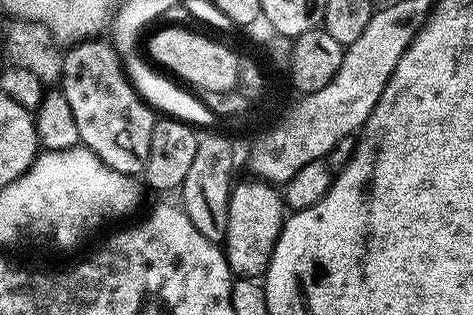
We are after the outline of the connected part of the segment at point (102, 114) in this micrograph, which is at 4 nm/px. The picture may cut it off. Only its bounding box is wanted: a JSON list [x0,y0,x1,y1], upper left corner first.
[59,38,157,176]

